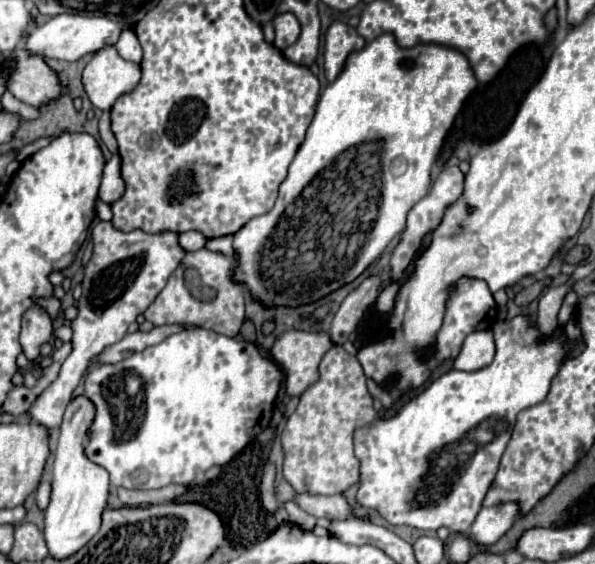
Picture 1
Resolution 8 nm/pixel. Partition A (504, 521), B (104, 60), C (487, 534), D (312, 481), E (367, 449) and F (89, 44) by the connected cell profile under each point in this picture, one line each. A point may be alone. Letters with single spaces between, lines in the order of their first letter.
A C
B
D
E
F

